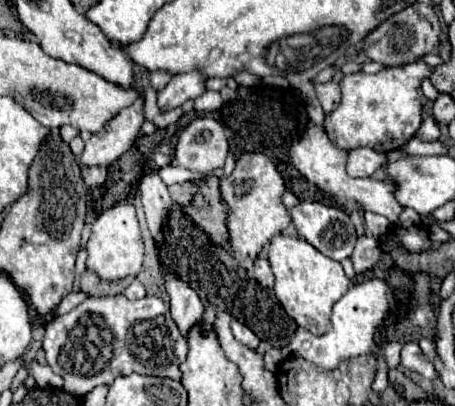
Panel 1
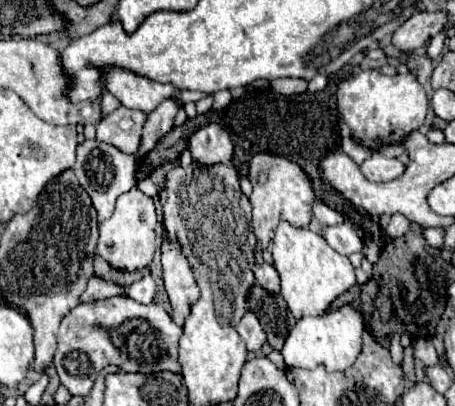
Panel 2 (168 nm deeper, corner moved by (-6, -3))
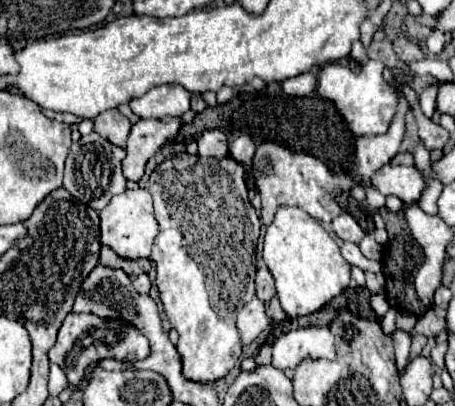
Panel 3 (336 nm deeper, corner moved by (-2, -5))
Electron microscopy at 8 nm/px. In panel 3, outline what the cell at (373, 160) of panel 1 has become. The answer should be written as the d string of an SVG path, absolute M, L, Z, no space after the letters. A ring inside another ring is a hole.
M388 162L372 174L372 186L382 196L396 196L402 202L412 202L420 198L426 182L414 166L392 166L392 162Z

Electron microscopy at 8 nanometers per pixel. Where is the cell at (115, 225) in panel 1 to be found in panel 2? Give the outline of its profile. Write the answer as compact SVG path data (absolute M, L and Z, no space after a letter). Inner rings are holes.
M132 188L130 192L118 196L114 214L100 224L100 238L96 252L104 256L118 270L146 268L156 252L156 226L158 226L158 216L154 200L144 192L140 192L138 188Z

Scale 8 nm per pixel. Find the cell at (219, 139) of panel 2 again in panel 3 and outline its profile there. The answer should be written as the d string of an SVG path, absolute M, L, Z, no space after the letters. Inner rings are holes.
M206 130L198 138L198 154L206 158L226 158L228 156L228 144L226 136L220 130Z

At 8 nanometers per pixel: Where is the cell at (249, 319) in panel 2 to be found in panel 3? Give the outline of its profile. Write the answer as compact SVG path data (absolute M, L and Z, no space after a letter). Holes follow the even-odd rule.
M258 298L250 300L238 314L238 330L244 344L250 344L258 338L260 332L264 332L268 326L268 318L264 314L264 302Z

